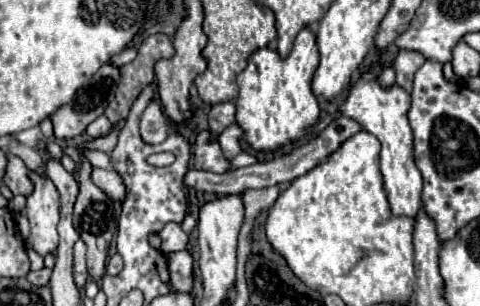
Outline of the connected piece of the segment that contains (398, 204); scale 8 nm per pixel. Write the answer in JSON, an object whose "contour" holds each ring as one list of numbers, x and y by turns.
{"contour":[[365,71,351,87,347,93,345,103,335,114,327,115,319,121,313,128,314,132,321,132,333,119,339,115,355,119,361,129,367,133,375,135,381,141,381,173,385,181,385,191,391,203,393,215,405,215,405,217,415,217,421,209,421,173,413,163,413,133,407,121,407,109,409,109,409,93,399,87,397,83,391,87,383,87,379,83,379,77,371,71]]}

